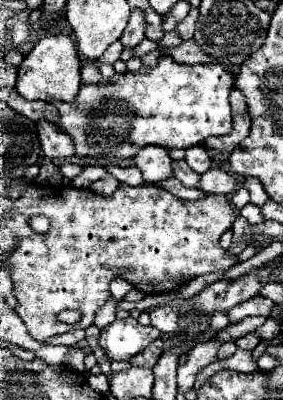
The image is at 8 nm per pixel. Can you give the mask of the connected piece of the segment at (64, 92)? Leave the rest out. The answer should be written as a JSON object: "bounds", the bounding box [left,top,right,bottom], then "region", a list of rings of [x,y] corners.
{"bounds":[16,34,80,102],"region":[[[46,34],[32,50],[24,56],[22,64],[18,66],[16,78],[16,92],[26,100],[62,100],[70,102],[78,94],[80,88],[80,58],[76,52],[76,44],[64,34]]]}

